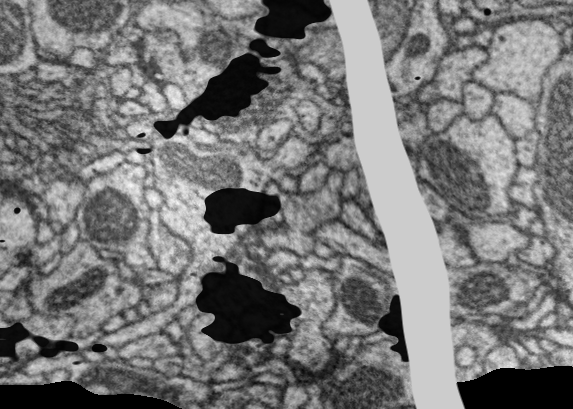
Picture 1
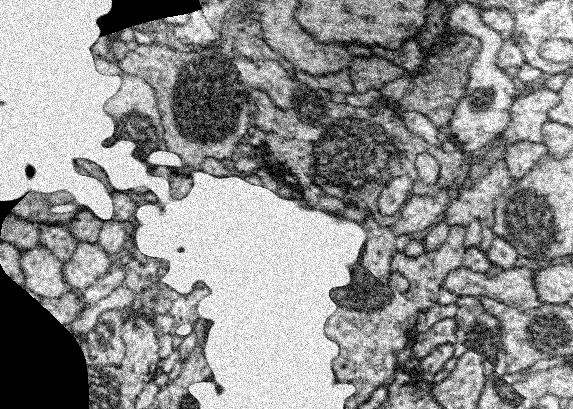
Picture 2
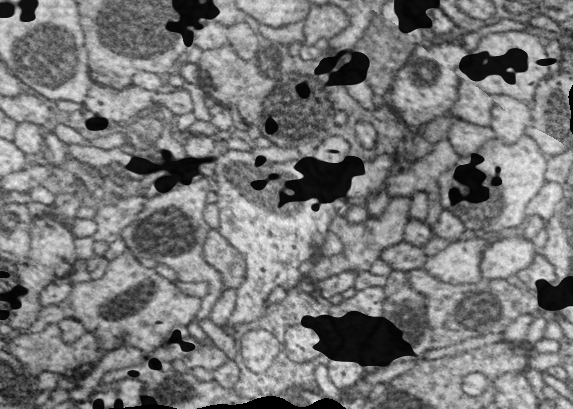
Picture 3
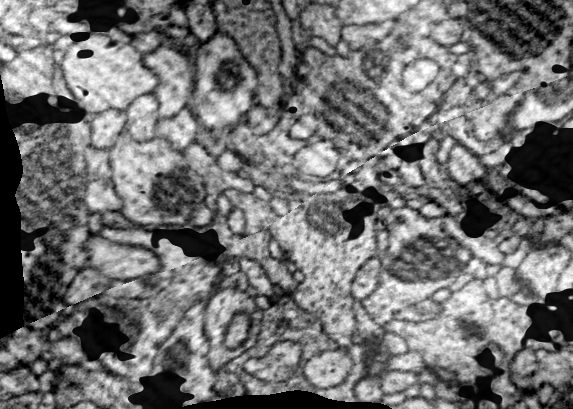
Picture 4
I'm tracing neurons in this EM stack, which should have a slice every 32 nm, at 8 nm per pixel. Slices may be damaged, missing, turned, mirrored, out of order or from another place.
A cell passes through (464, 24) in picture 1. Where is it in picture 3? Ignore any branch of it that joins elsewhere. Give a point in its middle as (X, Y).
(443, 24)

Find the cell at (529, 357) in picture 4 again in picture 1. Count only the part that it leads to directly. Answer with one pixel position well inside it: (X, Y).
(17, 311)

